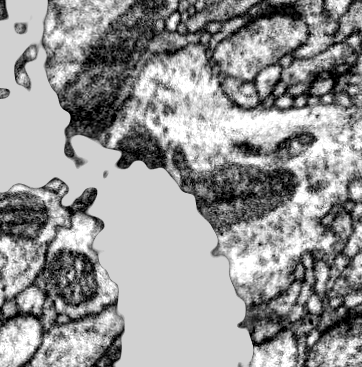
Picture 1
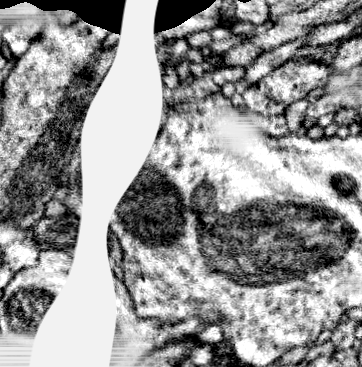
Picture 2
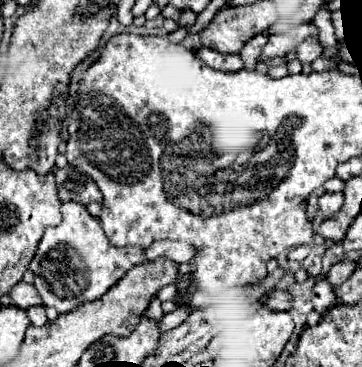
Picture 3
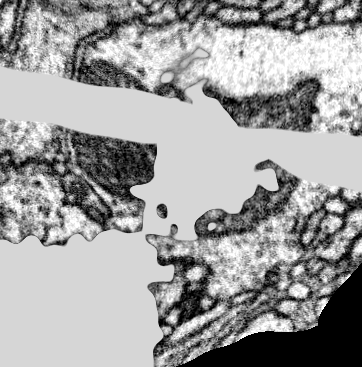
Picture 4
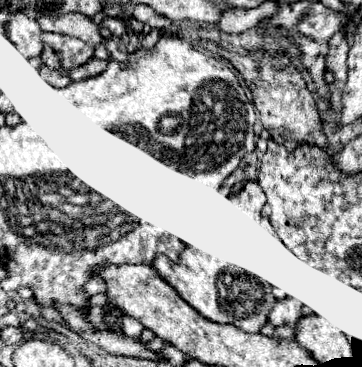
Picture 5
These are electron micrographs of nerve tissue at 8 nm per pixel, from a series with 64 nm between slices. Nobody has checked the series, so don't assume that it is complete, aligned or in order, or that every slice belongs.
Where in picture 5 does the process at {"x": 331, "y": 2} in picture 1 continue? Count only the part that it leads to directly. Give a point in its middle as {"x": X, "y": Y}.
{"x": 24, "y": 32}

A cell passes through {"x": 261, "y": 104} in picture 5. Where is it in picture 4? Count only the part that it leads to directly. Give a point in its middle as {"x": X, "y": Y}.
{"x": 25, "y": 130}

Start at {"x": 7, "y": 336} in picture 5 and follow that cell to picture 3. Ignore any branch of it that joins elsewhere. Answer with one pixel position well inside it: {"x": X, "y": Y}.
{"x": 281, "y": 301}

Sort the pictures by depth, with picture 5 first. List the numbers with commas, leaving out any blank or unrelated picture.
5, 4, 3, 2, 1

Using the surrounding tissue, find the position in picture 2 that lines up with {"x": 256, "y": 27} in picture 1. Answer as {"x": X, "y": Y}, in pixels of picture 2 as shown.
{"x": 279, "y": 68}

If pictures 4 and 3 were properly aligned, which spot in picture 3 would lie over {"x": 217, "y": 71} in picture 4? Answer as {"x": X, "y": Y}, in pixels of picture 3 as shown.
{"x": 205, "y": 100}

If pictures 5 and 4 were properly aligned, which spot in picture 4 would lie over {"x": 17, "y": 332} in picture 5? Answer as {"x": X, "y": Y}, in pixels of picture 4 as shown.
{"x": 285, "y": 303}

